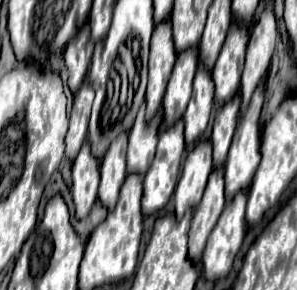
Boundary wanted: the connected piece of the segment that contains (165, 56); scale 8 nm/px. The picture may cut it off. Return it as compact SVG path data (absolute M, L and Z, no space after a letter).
M170 22L156 24L152 44L150 44L150 62L148 62L148 88L146 88L146 120L152 120L162 108L162 98L170 72L176 62L176 50L172 42Z

